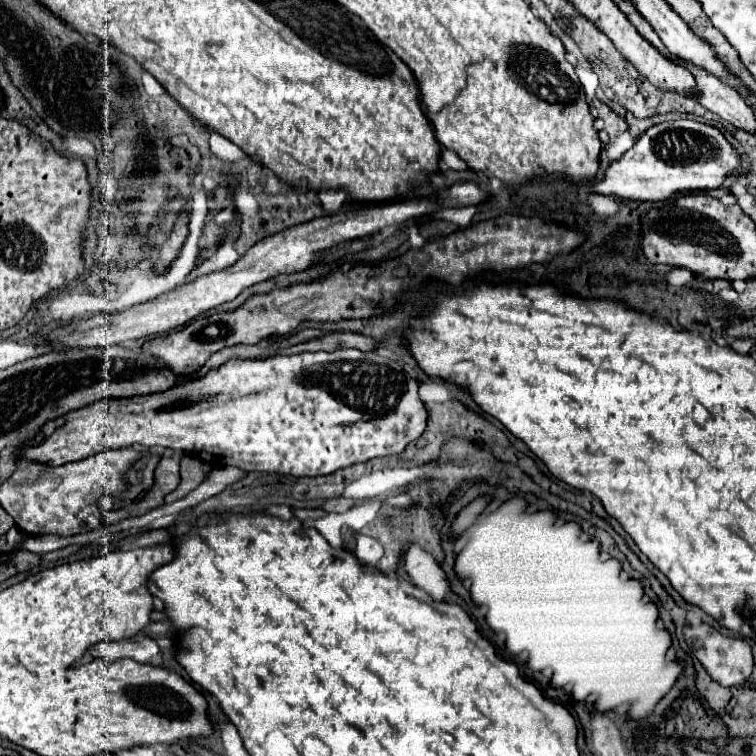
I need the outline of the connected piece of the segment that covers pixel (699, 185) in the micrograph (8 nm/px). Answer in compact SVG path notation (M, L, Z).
M675 120L651 126L633 148L615 160L601 182L593 184L597 194L615 194L623 200L667 200L677 194L707 192L741 166L741 158L725 134L711 124L697 120Z

